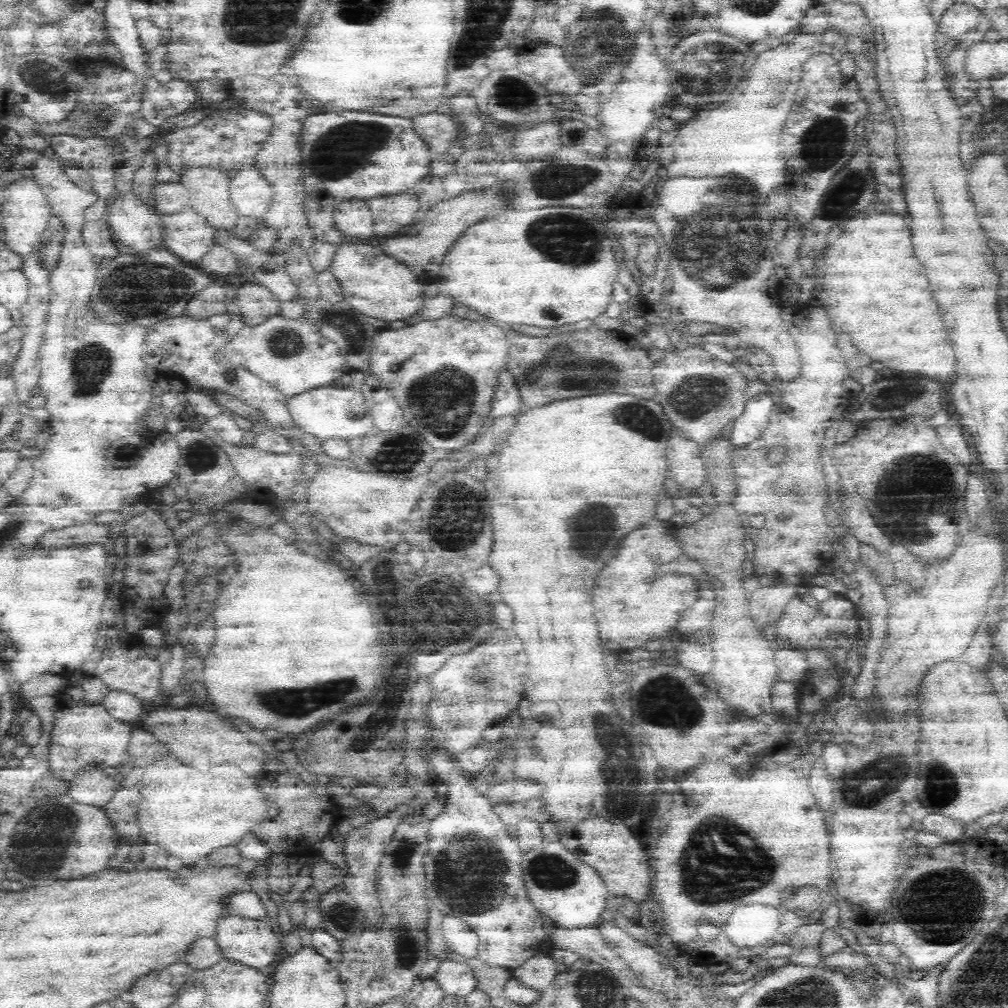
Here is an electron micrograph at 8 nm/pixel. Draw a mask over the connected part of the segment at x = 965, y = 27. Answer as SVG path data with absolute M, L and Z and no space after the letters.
M954 4L952 8L948 8L938 24L937 32L942 36L946 34L948 38L942 38L943 41L955 43L960 39L962 34L972 32L978 26L978 16L980 12L975 6L968 4Z

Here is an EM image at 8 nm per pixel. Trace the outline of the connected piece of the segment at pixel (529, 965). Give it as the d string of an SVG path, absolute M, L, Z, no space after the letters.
M541 953L513 970L513 977L537 992L544 991L556 978L556 962L546 953Z

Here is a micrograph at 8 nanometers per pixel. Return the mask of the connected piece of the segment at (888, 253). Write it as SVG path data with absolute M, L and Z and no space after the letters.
M864 210L858 218L850 218L844 222L844 228L842 228L842 234L838 236L838 240L826 248L828 252L824 254L824 278L822 278L822 290L818 292L817 304L822 304L830 316L830 322L832 322L832 328L834 332L844 332L852 338L852 344L870 356L870 360L874 362L882 362L886 364L886 368L892 368L892 370L898 370L898 372L918 372L930 380L940 380L940 382L946 382L952 372L954 372L954 352L952 352L952 346L948 342L948 336L946 336L946 330L944 330L944 324L942 324L942 318L940 318L940 310L938 310L938 304L930 292L930 286L928 286L928 280L926 280L926 274L924 274L924 268L920 266L920 262L916 260L914 256L914 250L912 250L912 240L910 240L910 226L906 222L906 218L900 218L896 214L880 214L880 212L874 212L874 210Z

